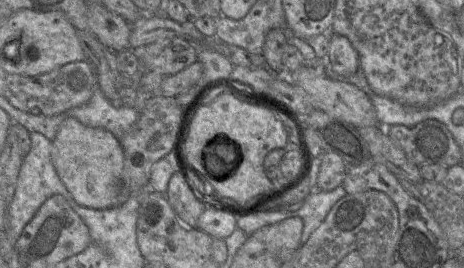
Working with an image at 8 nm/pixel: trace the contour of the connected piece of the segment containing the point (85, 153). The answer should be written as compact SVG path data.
M67 118L53 140L53 162L61 181L81 206L110 209L124 204L129 198L121 143L103 128L88 127L75 118Z

